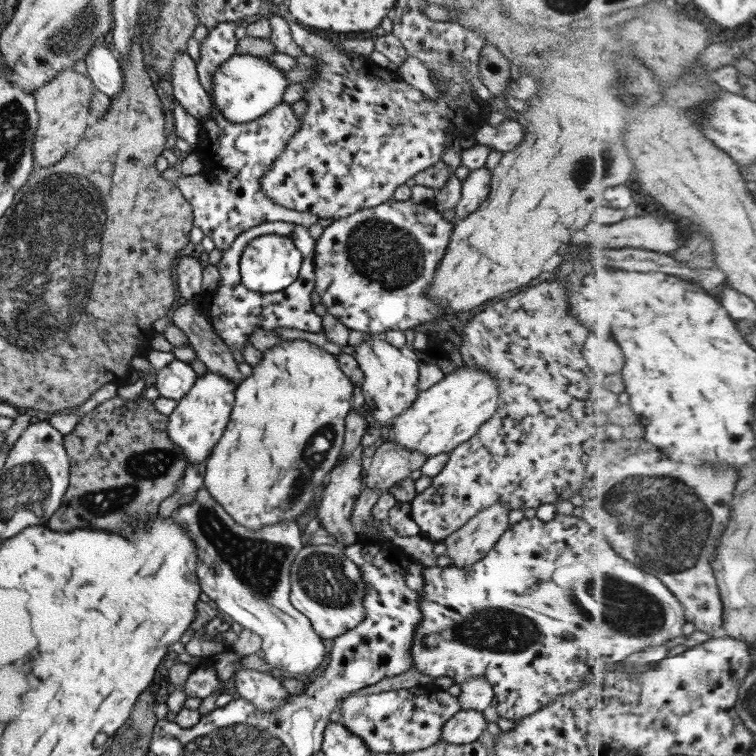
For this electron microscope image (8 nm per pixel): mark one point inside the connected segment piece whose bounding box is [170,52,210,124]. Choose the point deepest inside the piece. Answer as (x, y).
(186, 89)

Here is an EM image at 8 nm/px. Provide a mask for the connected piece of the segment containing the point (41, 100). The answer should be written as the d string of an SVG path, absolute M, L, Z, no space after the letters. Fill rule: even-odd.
M71 67L59 71L49 82L33 91L34 109L38 114L31 145L35 167L51 166L59 162L81 140L85 127L92 120L88 106L93 91L95 88L89 78Z

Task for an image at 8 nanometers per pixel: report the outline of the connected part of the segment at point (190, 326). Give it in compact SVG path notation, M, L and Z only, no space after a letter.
M186 303L171 310L169 317L170 323L183 331L196 358L203 362L207 371L229 378L234 388L242 381L244 377L237 371L236 360L202 312Z

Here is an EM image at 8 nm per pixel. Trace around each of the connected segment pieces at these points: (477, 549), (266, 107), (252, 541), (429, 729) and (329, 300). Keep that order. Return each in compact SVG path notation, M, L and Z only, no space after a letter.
M495 502L474 514L463 526L446 536L443 545L451 564L456 567L469 566L481 560L509 526L508 508Z
M235 53L215 70L211 102L228 121L238 125L252 121L282 102L284 90L288 87L286 72L263 59L260 56Z
M202 486L194 494L193 501L181 505L174 521L186 530L189 542L196 554L196 575L200 589L221 612L225 612L239 626L255 632L262 638L260 649L270 670L277 670L283 676L309 676L315 672L325 658L325 646L321 637L312 629L306 616L295 610L288 599L290 566L295 555L301 550L299 527L295 521L286 520L267 525L257 530L238 525L215 502Z
M427 684L346 697L339 706L339 722L361 738L368 752L407 754L435 744L441 738L441 727L459 709L457 697L449 695L447 691L433 684Z
M389 199L387 202L382 202L380 205L370 208L364 208L348 214L345 218L338 218L323 228L321 235L314 240L313 253L313 269L314 269L314 292L319 296L319 303L325 307L325 313L336 318L343 326L349 330L357 330L358 332L367 332L371 335L382 336L385 331L399 330L404 331L413 329L414 326L425 324L429 320L433 320L437 316L437 312L441 310L441 306L437 306L431 296L429 296L429 284L433 281L433 272L437 269L439 261L445 252L448 245L452 228L454 227L449 221L441 217L433 207L432 203L422 202L413 203L409 199L404 201L395 201Z

